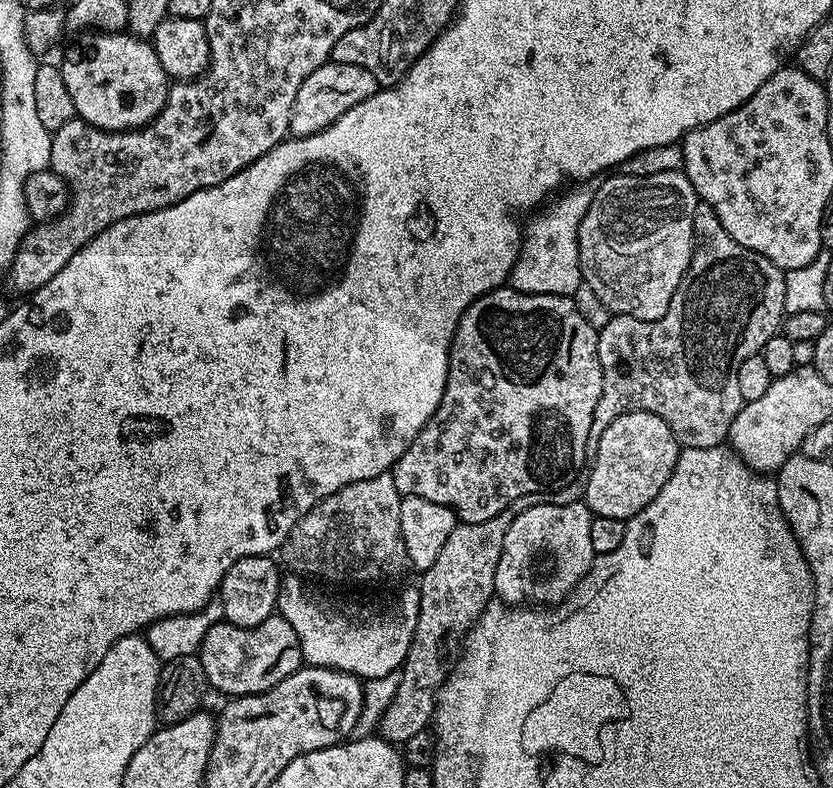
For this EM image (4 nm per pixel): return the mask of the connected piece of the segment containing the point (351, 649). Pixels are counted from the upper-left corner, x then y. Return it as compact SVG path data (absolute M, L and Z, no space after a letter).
M285 583L282 596L282 615L299 634L305 659L311 665L317 668L337 668L340 672L350 671L364 682L380 680L392 671L403 668L407 652L412 645L412 635L416 632L420 596L408 596L408 604L404 604L404 620L400 620L400 624L368 628L368 632L359 634L346 634L340 632L340 628L332 628L332 624L324 624L324 620L317 618L312 608L304 608L304 603L301 602L302 594L295 583Z

